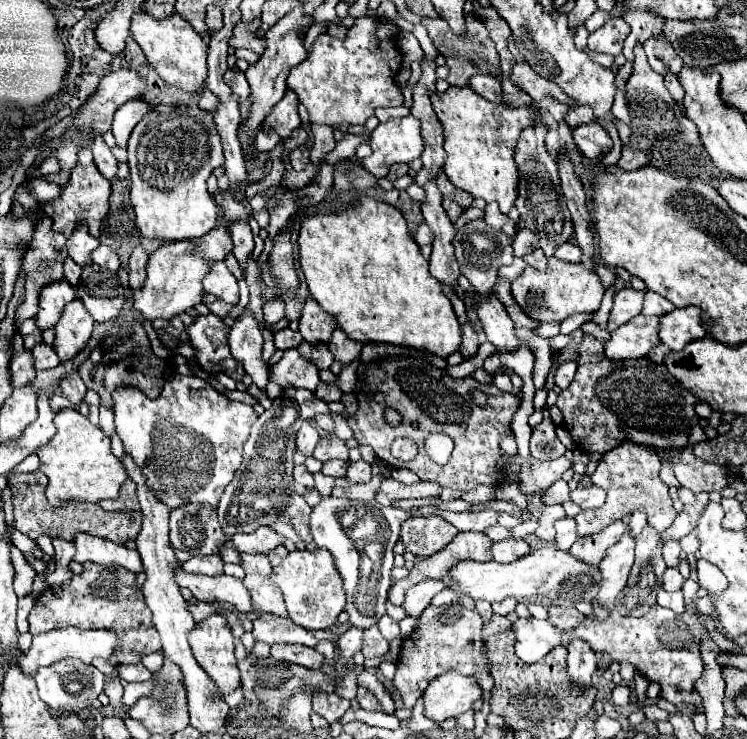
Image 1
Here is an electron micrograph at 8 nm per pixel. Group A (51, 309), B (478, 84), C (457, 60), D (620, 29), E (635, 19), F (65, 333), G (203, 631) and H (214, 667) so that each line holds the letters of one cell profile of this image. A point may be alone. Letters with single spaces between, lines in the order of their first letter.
A
B
C
D
E
F
G H

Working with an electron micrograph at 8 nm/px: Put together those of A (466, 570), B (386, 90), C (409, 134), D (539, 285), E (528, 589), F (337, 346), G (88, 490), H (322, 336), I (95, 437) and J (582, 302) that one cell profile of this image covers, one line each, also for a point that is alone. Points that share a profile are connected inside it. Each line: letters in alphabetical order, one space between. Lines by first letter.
A E
B
C
D J
F
G I
H

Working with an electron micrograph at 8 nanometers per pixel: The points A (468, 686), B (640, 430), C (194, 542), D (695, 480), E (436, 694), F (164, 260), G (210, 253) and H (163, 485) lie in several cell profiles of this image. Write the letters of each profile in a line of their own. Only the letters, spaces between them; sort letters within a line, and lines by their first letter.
A E
B
C
D
F G
H

